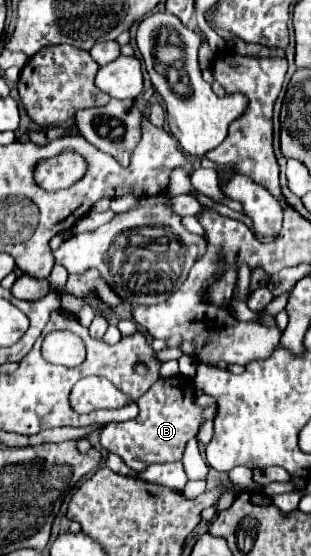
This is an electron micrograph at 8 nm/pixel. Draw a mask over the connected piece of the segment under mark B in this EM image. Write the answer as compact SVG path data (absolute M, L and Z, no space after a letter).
M183 378L183 388L171 386L169 380L159 380L139 398L139 416L129 422L111 422L101 430L101 446L107 452L121 456L121 460L141 472L155 462L177 462L185 452L185 444L197 434L201 426L201 406L195 404L193 382Z

